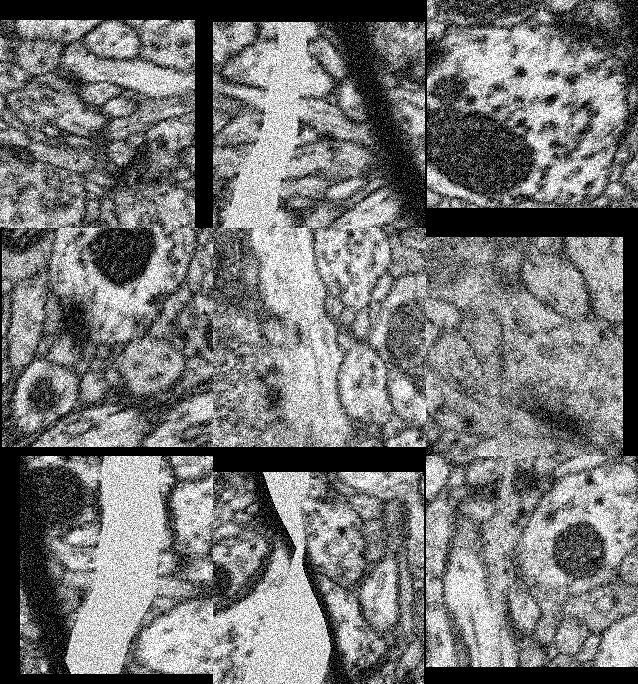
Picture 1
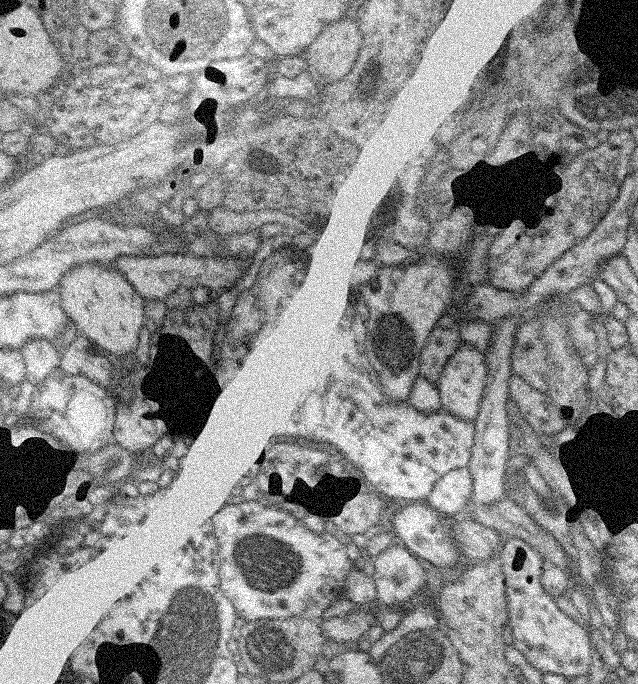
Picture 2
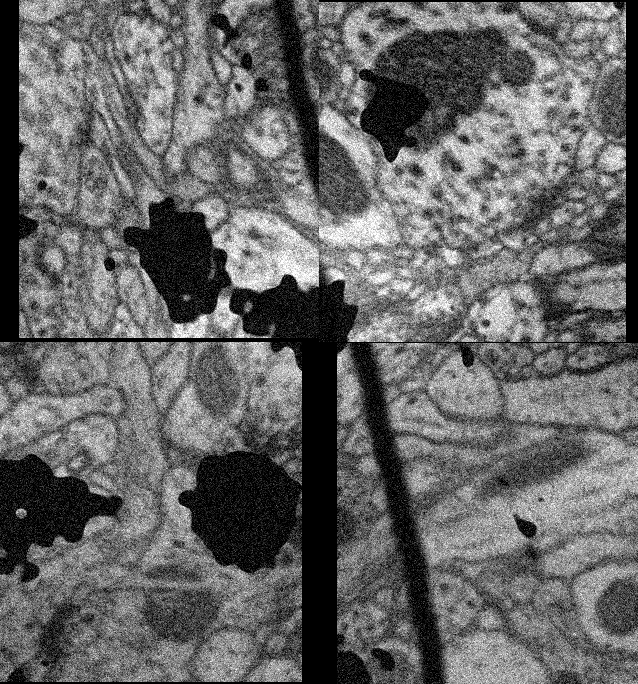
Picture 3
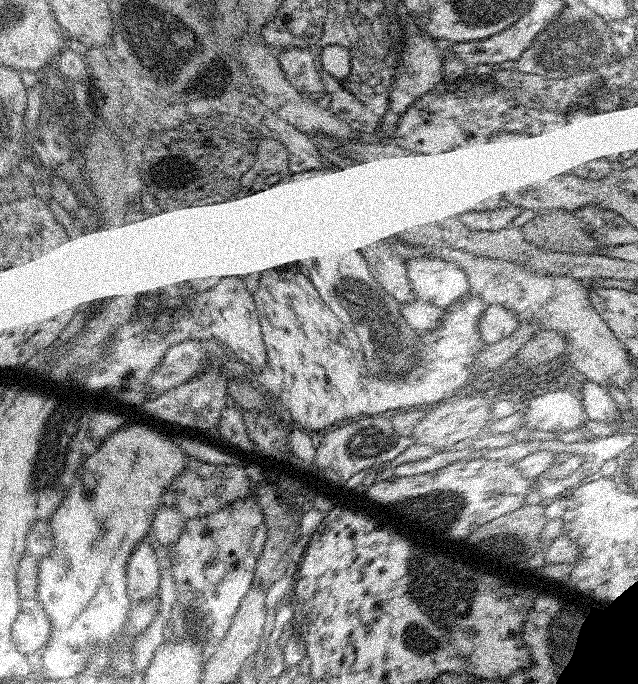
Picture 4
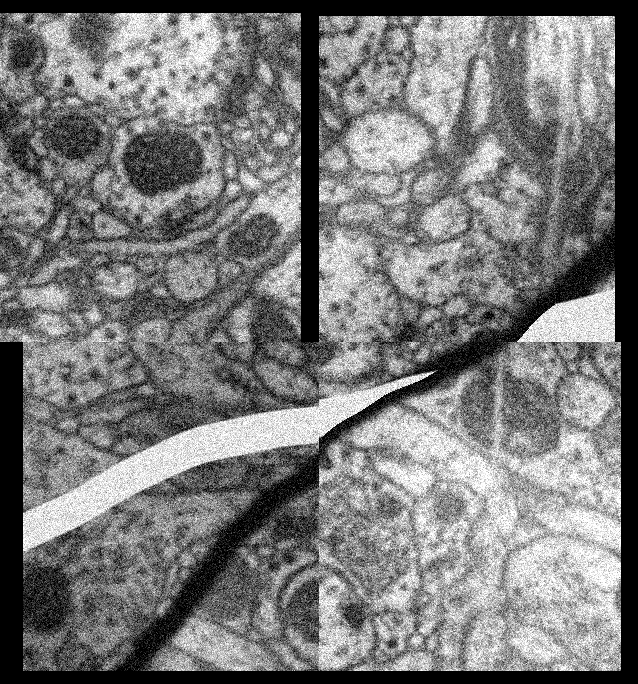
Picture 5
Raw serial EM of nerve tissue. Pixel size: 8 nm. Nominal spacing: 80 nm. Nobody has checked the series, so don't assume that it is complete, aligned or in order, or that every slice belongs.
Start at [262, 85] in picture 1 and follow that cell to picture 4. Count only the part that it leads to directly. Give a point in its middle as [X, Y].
[437, 281]

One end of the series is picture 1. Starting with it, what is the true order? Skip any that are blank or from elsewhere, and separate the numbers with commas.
1, 2, 3, 4, 5

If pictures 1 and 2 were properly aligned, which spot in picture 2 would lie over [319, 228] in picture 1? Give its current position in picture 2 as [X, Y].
[91, 140]

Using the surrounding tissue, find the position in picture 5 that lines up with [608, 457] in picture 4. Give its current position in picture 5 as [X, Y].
[46, 251]

